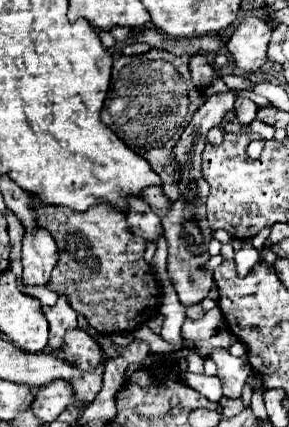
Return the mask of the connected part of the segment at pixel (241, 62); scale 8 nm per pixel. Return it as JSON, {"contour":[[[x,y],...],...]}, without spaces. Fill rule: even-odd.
{"contour":[[[247,16],[235,28],[231,40],[227,42],[227,50],[241,70],[257,72],[269,60],[267,58],[269,40],[271,40],[269,24],[261,18]]]}

